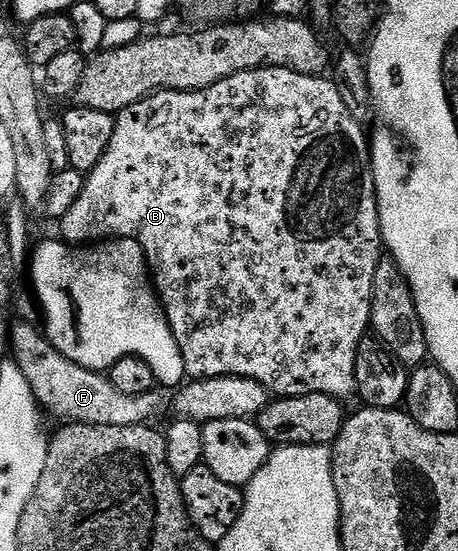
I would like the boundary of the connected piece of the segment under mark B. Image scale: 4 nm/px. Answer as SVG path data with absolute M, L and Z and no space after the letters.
M260 68L248 72L236 72L236 76L228 76L228 80L220 80L203 90L159 90L157 94L149 94L144 100L124 108L114 119L112 138L108 140L108 148L104 156L100 156L100 164L85 175L82 189L68 208L66 215L60 219L61 237L71 244L97 244L112 238L131 238L144 248L146 264L150 267L150 277L153 281L158 301L162 303L162 313L170 326L172 336L176 336L176 344L180 348L180 356L184 356L184 368L191 379L211 378L212 376L244 376L248 380L256 380L271 395L280 398L292 396L308 396L323 394L329 398L347 400L354 398L354 373L356 372L356 348L360 348L363 338L367 337L370 325L370 309L372 308L372 280L376 280L376 264L384 256L382 229L378 219L378 201L372 192L372 175L368 169L368 138L362 131L363 127L354 119L354 113L340 100L340 92L329 77L317 74L301 74L288 68Z

